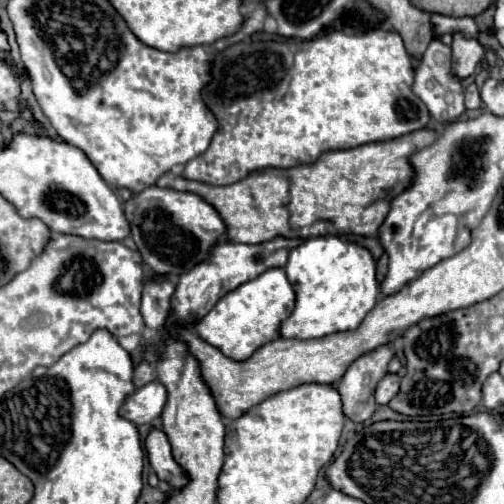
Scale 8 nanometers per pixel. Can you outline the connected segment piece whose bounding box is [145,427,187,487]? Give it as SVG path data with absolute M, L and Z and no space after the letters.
M153 427L145 437L145 449L149 463L161 481L167 481L171 487L183 487L187 483L185 473L171 455L171 445L167 441L167 435L159 427Z

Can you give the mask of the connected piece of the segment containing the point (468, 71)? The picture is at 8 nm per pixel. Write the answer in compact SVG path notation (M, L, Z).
M455 33L453 35L453 75L457 75L457 79L461 81L473 75L483 53L485 49L477 43L477 39L465 39L459 33Z

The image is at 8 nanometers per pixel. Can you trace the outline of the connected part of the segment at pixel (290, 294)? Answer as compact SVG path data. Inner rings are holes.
M269 269L259 277L229 291L215 303L215 307L207 315L203 315L203 319L189 323L189 327L209 345L217 347L223 355L235 361L245 361L253 355L255 349L279 337L279 325L283 319L291 315L293 307L295 307L295 291L287 281L285 271Z

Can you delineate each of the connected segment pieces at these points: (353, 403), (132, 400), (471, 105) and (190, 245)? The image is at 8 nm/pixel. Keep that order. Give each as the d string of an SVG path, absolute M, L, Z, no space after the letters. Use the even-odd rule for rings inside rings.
M391 343L383 345L353 361L343 379L339 381L339 385L335 385L341 395L343 415L347 419L363 423L373 415L377 407L373 397L375 385L387 373L387 363L391 361L391 357L393 357L393 345Z
M151 381L141 389L135 389L119 409L119 415L135 425L155 423L167 401L167 391L159 381Z
M471 83L465 89L465 107L467 109L479 109L481 107L481 97L479 97L479 89L475 83Z
M147 187L125 203L125 217L131 223L131 237L147 265L157 273L183 275L209 257L211 247L223 237L225 225L219 213L195 193L181 193L163 187Z

